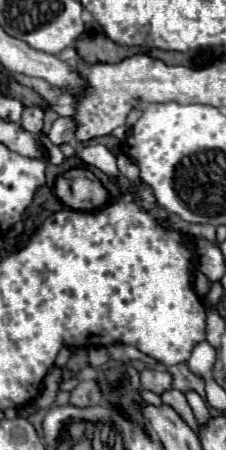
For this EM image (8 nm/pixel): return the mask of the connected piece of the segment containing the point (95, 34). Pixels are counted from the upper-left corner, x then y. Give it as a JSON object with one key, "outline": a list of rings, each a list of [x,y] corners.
{"outline":[[[88,24],[86,32],[76,40],[74,46],[80,58],[88,64],[118,64],[136,52],[136,48],[120,46],[106,38],[98,24]]]}

